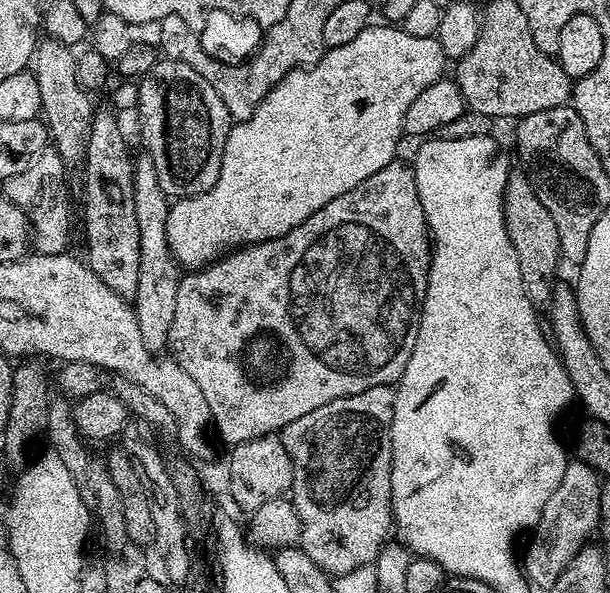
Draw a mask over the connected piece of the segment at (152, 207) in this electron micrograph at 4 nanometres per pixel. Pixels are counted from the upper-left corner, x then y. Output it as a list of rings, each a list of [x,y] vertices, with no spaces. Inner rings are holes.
[[[148,154],[134,159],[133,193],[135,222],[139,222],[139,286],[132,310],[137,315],[143,344],[149,352],[161,354],[166,351],[169,342],[171,318],[175,318],[175,294],[179,294],[181,276],[178,262],[167,242],[167,214],[171,200],[162,190],[157,167]]]

